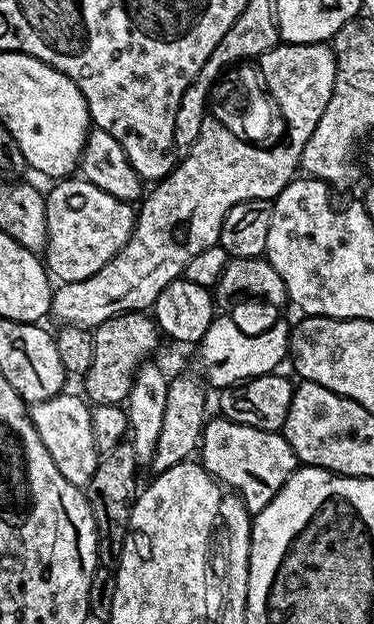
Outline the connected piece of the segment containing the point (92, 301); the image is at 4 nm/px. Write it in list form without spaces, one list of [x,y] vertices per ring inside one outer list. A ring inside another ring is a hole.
[[[280,43],[275,48],[265,51],[257,59],[263,82],[275,89],[273,97],[279,97],[283,105],[283,113],[287,113],[287,121],[291,121],[291,141],[283,145],[283,149],[275,149],[275,153],[255,153],[255,149],[247,149],[247,145],[227,145],[223,141],[224,129],[219,125],[211,125],[211,121],[201,123],[201,131],[197,135],[197,143],[172,169],[171,174],[154,186],[155,189],[142,198],[135,215],[135,229],[130,239],[121,247],[121,251],[97,275],[89,275],[84,281],[68,281],[60,284],[51,294],[52,318],[56,317],[63,325],[82,325],[94,327],[105,323],[105,319],[116,317],[122,313],[138,313],[147,311],[154,306],[157,295],[169,287],[169,283],[180,280],[186,274],[189,259],[214,250],[219,243],[221,227],[225,223],[225,215],[237,203],[245,203],[253,199],[271,201],[284,187],[296,180],[300,168],[302,151],[305,143],[325,114],[329,97],[333,94],[334,77],[337,75],[335,66],[335,50],[330,44],[289,45]]]

